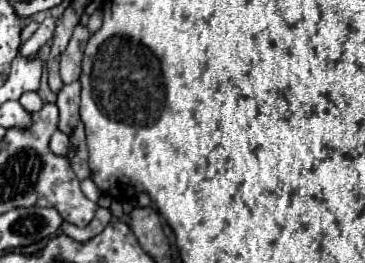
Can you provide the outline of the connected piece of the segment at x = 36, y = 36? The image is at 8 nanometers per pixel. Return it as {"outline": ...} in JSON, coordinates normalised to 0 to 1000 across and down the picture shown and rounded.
{"outline":[[[126,61],[126,68],[110,84],[104,114],[88,129],[88,144],[60,167],[55,205],[60,205],[60,213],[88,213],[93,198],[104,198],[104,190],[142,144],[142,129],[148,129],[148,68],[142,68],[142,61]]]}

